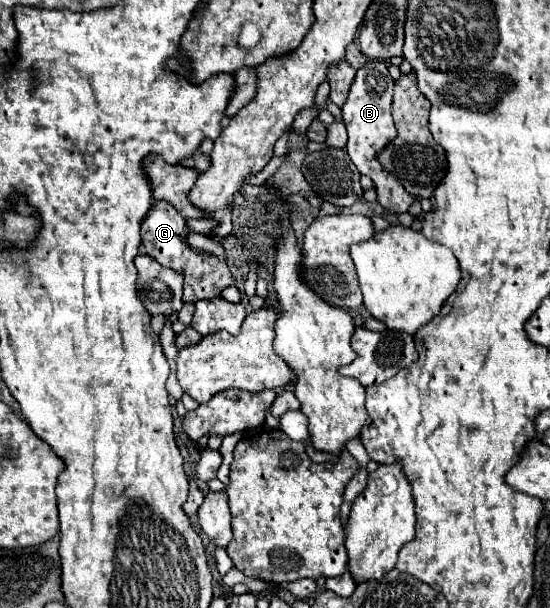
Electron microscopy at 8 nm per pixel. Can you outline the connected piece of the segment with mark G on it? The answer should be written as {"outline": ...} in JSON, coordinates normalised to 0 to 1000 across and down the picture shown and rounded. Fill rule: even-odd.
{"outline":[[[296,327],[278,331],[275,344],[267,347],[264,360],[256,363],[256,393],[260,393],[264,416],[271,423],[285,426],[293,436],[311,439],[311,442],[325,442],[333,449],[333,456],[336,456],[333,495],[336,498],[355,498],[362,492],[402,488],[402,479],[420,472],[424,462],[427,462],[413,433],[395,426],[391,419],[365,416],[365,413],[351,410],[344,400],[336,400],[340,387],[344,387],[340,360],[311,334],[300,334]]]}

